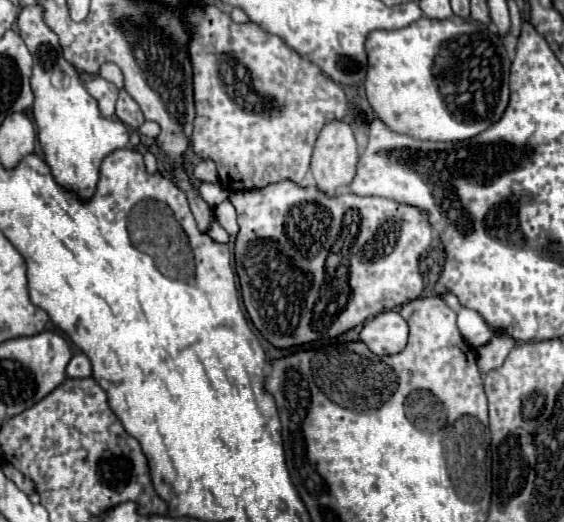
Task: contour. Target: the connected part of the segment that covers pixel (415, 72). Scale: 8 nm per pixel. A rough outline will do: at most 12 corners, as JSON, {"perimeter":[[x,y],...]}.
{"perimeter":[[483,23],[369,33],[369,105],[395,133],[465,141],[509,105]]}

